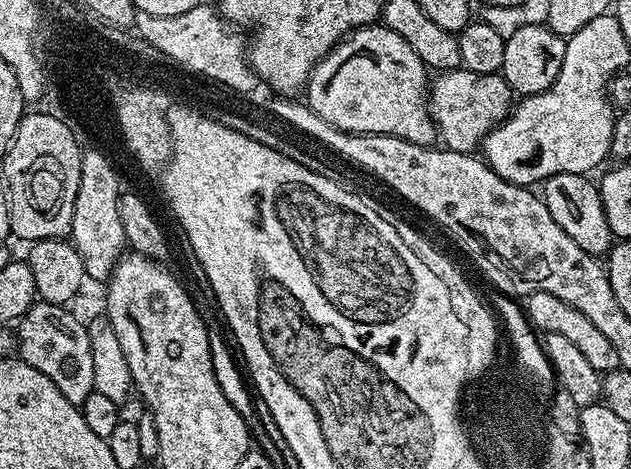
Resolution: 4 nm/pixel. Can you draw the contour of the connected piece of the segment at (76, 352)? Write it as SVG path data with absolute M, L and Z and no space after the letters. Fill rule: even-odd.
M37 301L17 321L16 348L19 359L38 369L55 385L70 403L80 406L94 390L94 367L87 325L80 322L67 307Z

